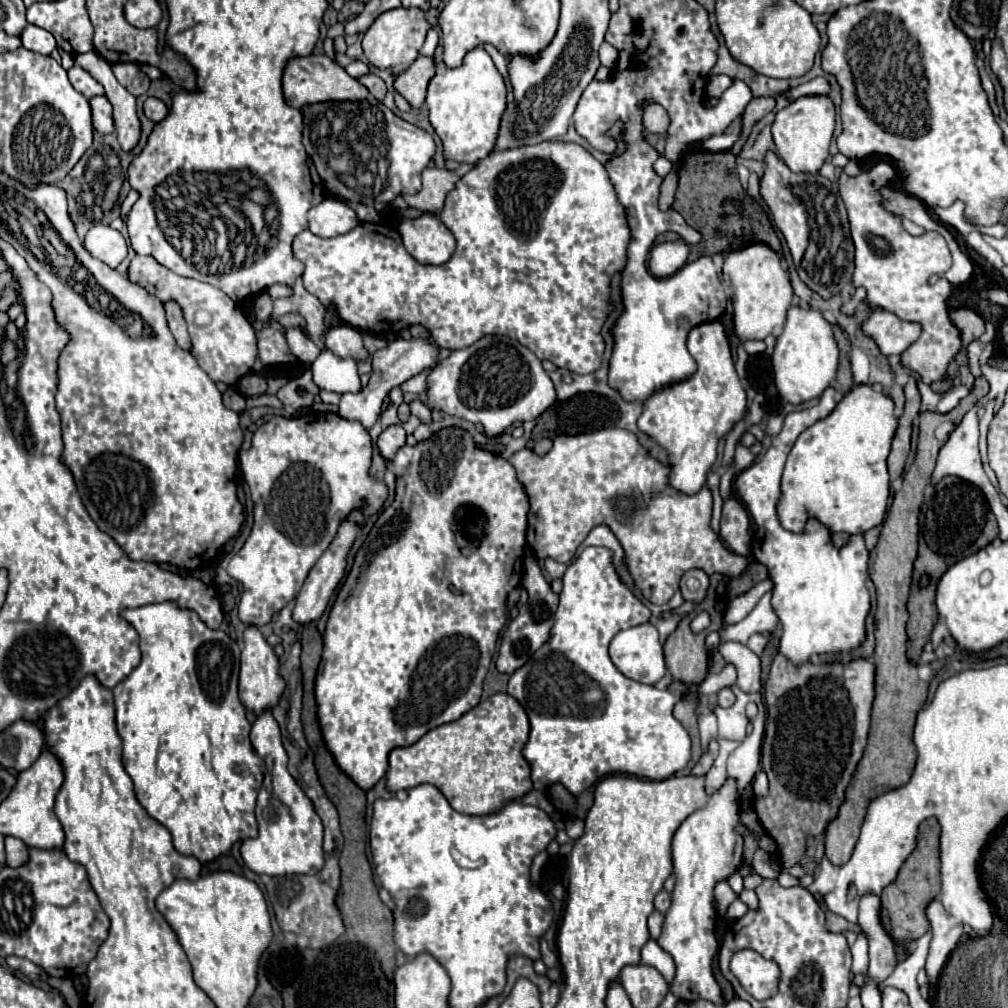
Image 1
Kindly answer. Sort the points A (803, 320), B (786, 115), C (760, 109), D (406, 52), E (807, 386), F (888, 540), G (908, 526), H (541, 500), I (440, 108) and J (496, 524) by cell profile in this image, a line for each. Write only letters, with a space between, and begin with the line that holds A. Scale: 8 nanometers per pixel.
A E
B
C
D
F G
H
I
J

